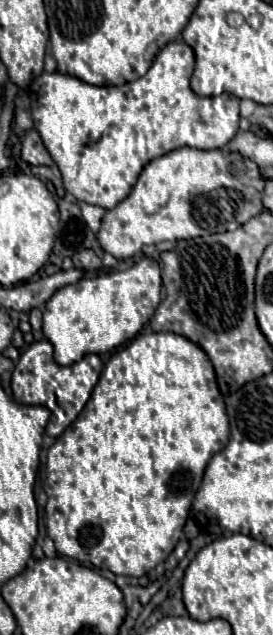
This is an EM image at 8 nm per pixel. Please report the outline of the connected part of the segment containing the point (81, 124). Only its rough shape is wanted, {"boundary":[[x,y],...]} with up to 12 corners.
{"boundary":[[175,40],[145,76],[43,72],[33,124],[79,202],[109,210],[147,162],[211,150],[239,100],[189,88]]}

